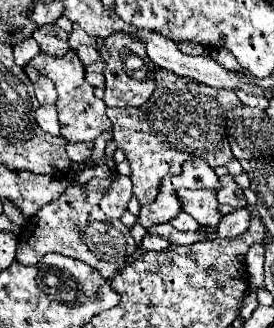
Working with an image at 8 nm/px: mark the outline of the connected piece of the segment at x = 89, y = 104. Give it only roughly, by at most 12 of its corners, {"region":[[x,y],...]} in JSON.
{"region":[[74,49],[38,53],[26,67],[58,91],[66,141],[90,143],[112,129],[106,103],[86,83]]}

